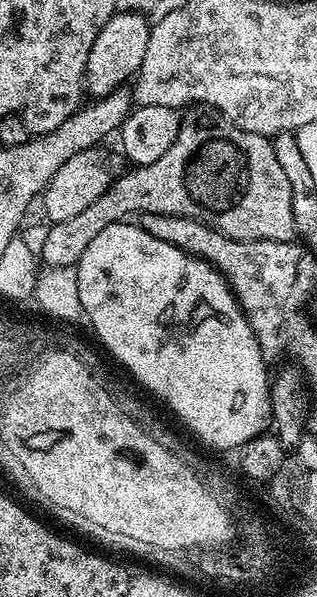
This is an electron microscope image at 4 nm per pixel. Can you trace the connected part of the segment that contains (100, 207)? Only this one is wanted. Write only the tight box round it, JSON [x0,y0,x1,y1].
[38,111,297,267]

